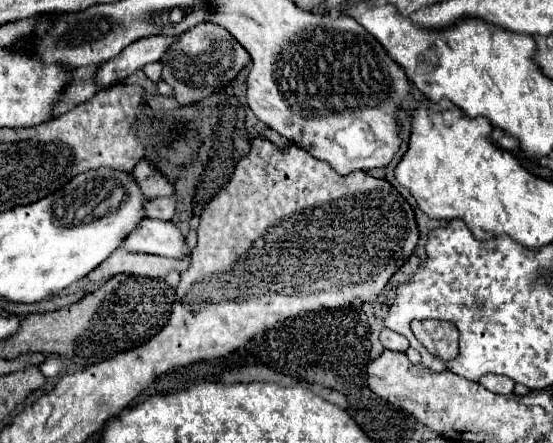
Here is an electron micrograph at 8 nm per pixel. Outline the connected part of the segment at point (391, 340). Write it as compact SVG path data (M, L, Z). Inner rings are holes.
M385 328L383 332L381 332L379 340L381 340L383 348L387 348L387 350L397 350L397 352L405 352L405 350L409 348L409 340L407 340L405 336L401 336L401 334L393 332L393 330L387 330L387 328Z

